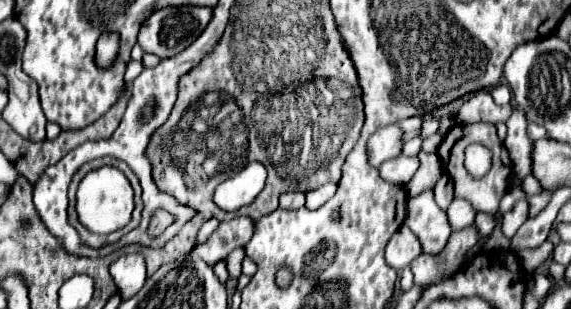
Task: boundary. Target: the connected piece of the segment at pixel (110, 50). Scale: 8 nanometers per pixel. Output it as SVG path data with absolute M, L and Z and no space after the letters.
M103 34L97 42L97 62L101 66L113 64L113 58L117 56L119 50L119 36L117 34Z

